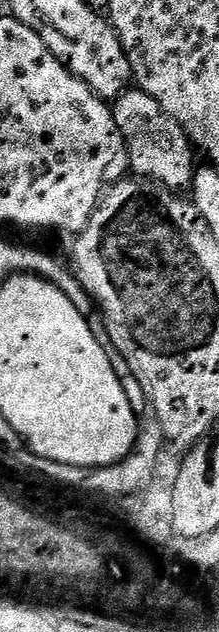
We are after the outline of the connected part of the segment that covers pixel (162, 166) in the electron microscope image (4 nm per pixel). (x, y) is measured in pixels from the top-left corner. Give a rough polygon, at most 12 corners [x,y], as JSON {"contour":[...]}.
{"contour":[[155,97],[111,110],[134,176],[192,188],[195,148]]}

